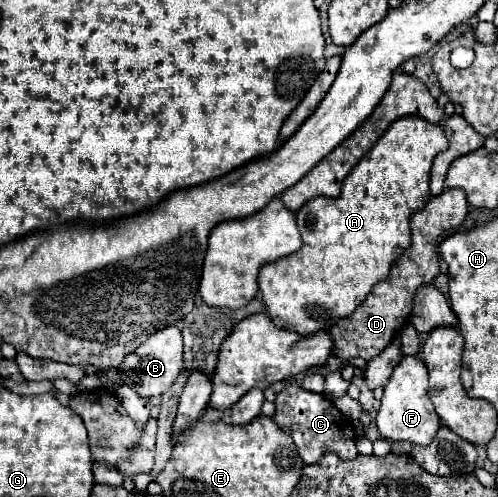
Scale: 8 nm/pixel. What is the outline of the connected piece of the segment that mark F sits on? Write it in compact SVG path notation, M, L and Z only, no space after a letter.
M407 355L397 363L389 383L385 385L381 409L377 413L375 423L379 433L391 441L409 441L417 445L429 445L429 441L441 427L441 419L435 413L435 407L427 393L427 365L423 363L421 357Z

